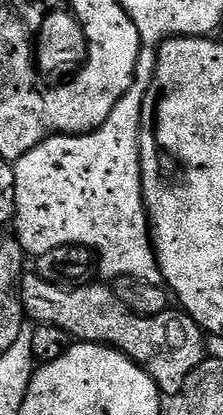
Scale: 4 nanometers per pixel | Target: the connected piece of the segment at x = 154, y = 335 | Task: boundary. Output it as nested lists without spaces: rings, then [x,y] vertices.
[[[31,270],[20,279],[17,291],[24,313],[30,319],[32,316],[35,324],[58,326],[60,330],[65,330],[65,334],[71,336],[72,341],[85,344],[107,344],[125,353],[134,364],[141,366],[141,370],[145,370],[145,374],[149,374],[149,378],[153,378],[153,382],[159,387],[164,397],[175,396],[181,390],[185,378],[189,378],[189,374],[193,374],[193,370],[197,370],[197,366],[205,359],[205,333],[199,323],[182,310],[168,310],[152,316],[135,314],[133,310],[129,310],[129,306],[125,306],[125,302],[121,302],[121,298],[117,298],[114,287],[99,283],[103,282],[83,284],[80,288],[62,288],[45,282]]]

